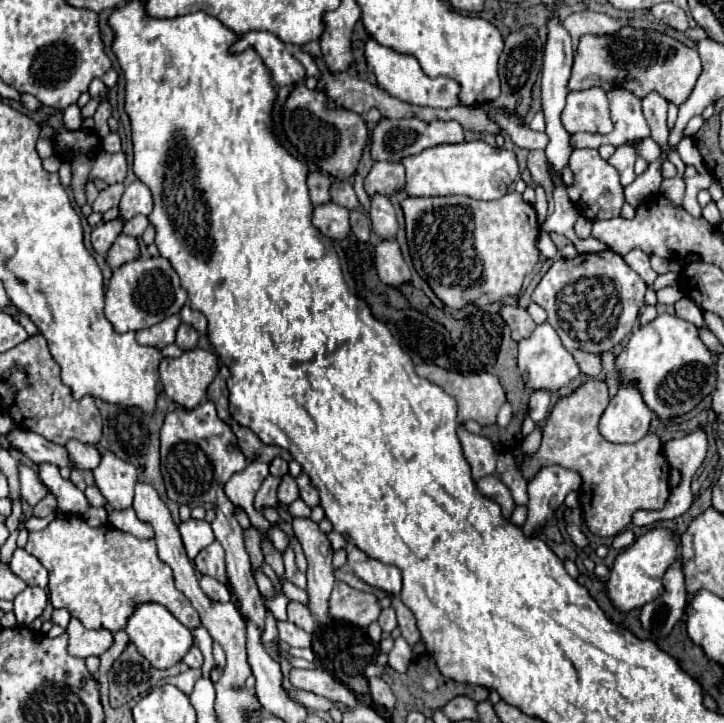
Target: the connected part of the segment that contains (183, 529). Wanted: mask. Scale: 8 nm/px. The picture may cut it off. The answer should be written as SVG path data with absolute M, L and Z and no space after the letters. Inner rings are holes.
M184 521L180 523L180 535L186 547L186 553L190 559L194 559L204 547L208 547L216 537L212 533L210 523L196 523L196 521Z

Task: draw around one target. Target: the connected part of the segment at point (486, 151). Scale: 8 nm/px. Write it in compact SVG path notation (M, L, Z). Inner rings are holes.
M484 141L436 145L434 149L424 149L414 157L406 157L402 163L406 167L406 193L412 197L466 195L472 199L492 201L506 195L518 177L516 153L490 147Z

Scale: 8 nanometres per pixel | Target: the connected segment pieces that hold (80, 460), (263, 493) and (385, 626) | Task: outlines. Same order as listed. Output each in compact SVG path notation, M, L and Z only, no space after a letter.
M72 439L64 447L68 451L70 465L74 469L80 469L80 471L94 469L94 465L98 465L98 461L100 461L100 451L94 445L86 445L86 443L80 443L80 441Z
M268 475L266 481L262 483L262 487L258 489L256 493L256 499L254 499L254 507L256 511L262 511L266 507L278 507L278 497L276 497L276 489L280 485L280 477L272 477Z
M390 607L390 609L384 609L384 611L380 613L378 623L380 623L380 627L382 627L384 633L390 633L390 631L398 625L398 623L396 623L396 613L394 613L394 609L392 609L392 607Z

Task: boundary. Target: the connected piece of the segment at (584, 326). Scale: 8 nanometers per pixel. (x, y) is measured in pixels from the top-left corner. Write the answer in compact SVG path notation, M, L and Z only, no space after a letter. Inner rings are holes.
M606 249L554 261L534 289L532 301L548 313L548 323L560 335L560 341L568 351L580 349L602 355L632 331L638 313L644 307L644 291L646 283L642 277L632 271L620 255Z

